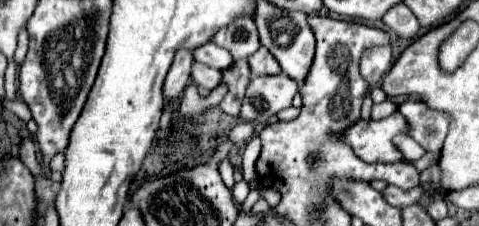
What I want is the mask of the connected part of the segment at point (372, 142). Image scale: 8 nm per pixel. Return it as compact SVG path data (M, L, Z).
M394 112L382 120L370 120L368 124L358 120L344 132L344 142L352 146L356 156L368 164L372 162L400 162L404 156L394 144L394 136L408 134L410 126L400 112Z

